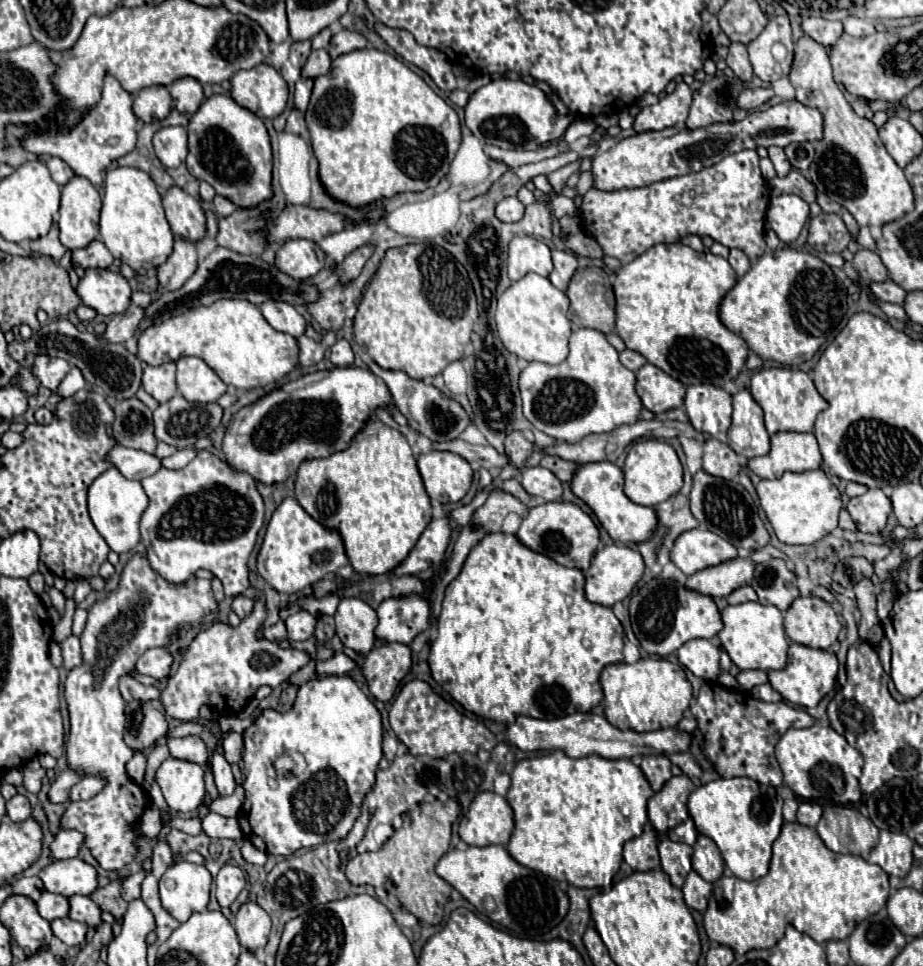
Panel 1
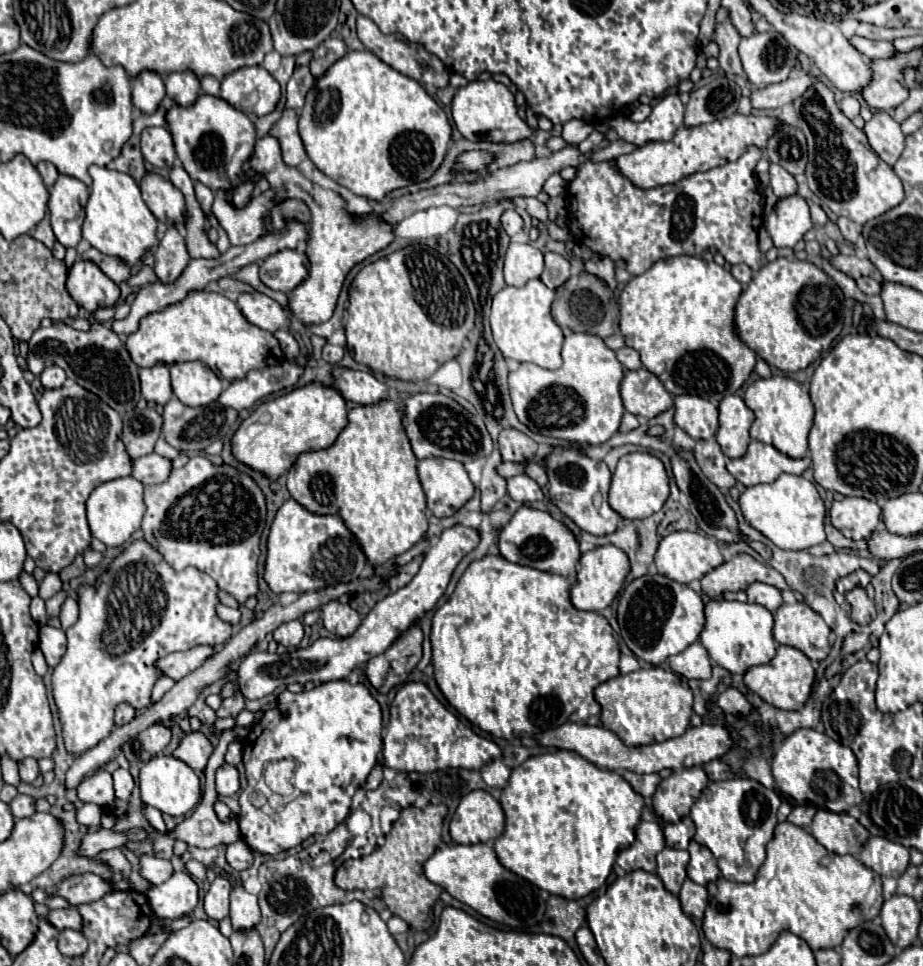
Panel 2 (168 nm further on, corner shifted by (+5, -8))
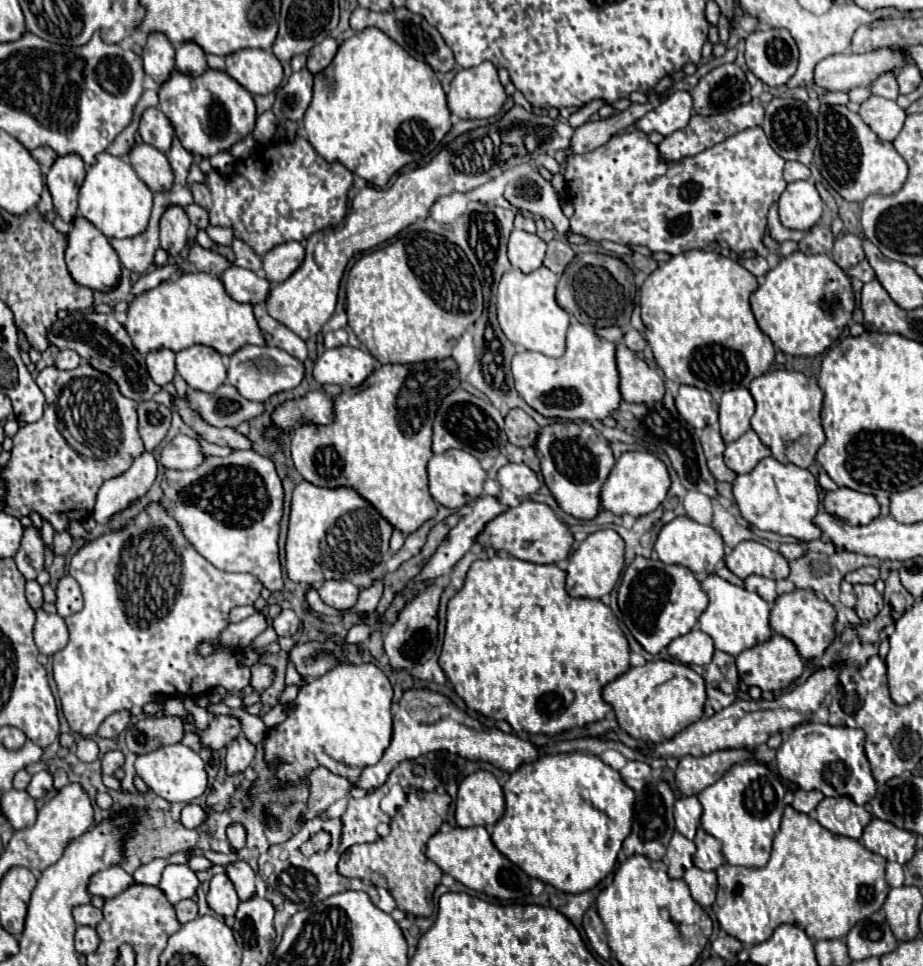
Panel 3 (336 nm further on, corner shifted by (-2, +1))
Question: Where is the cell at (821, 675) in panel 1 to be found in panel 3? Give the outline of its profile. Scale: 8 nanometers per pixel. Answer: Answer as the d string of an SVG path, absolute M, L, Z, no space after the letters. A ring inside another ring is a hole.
M773 633L769 641L757 643L755 647L745 649L745 651L741 651L741 655L737 655L737 671L739 671L739 677L743 679L743 683L747 683L749 687L755 685L761 691L781 691L781 689L789 687L803 673L803 661L795 649L795 645L789 639Z

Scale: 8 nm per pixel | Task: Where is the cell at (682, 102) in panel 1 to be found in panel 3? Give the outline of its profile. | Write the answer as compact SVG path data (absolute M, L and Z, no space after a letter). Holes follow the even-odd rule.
M673 91L659 107L649 111L645 117L637 121L637 129L643 133L661 133L661 135L671 135L679 129L683 129L693 113L693 99L687 91Z

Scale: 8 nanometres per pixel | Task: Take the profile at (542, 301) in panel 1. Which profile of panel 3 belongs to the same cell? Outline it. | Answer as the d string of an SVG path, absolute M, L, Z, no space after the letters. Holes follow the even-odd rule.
M539 267L531 273L511 269L501 277L497 289L497 317L503 333L511 343L529 351L539 351L547 357L561 357L565 353L569 313L555 303L557 281L559 277L547 267Z

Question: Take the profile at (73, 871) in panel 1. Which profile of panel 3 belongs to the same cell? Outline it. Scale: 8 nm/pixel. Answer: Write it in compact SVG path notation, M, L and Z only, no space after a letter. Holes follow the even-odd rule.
M115 865L115 867L99 871L91 877L89 893L99 895L103 899L113 899L113 897L121 895L131 883L135 883L135 879L127 871L123 871L121 867Z

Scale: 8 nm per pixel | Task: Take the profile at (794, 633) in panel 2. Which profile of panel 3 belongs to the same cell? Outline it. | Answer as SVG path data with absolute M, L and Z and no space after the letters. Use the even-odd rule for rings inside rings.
M795 589L795 591L783 593L775 599L775 605L769 615L769 625L775 633L793 641L803 659L813 659L813 657L821 657L825 653L825 649L831 645L831 641L835 639L835 629L833 629L835 617L837 615L835 615L835 609L831 603L817 599L817 595L813 591Z

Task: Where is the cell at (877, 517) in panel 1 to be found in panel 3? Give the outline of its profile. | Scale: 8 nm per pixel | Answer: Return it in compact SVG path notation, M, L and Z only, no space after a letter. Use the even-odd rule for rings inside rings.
M847 487L827 491L823 497L823 507L829 515L837 515L849 525L867 525L879 517L879 503L873 495L865 495Z

